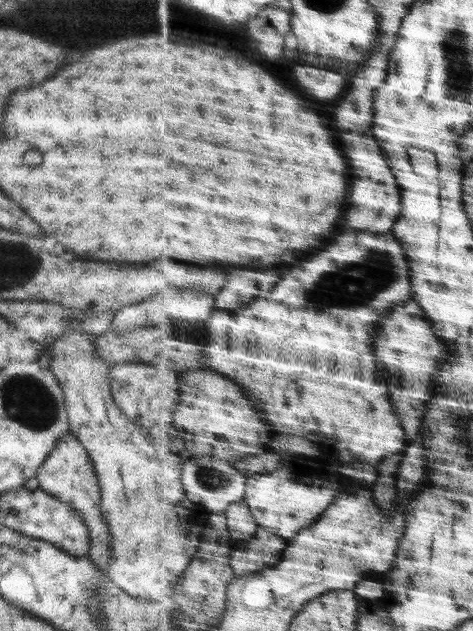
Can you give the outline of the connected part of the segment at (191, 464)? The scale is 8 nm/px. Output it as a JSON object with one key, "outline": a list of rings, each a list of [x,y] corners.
{"outline":[[[185,456],[182,486],[188,498],[200,504],[202,512],[225,512],[233,503],[245,500],[248,479],[250,477],[246,476],[233,462],[212,456]]]}

